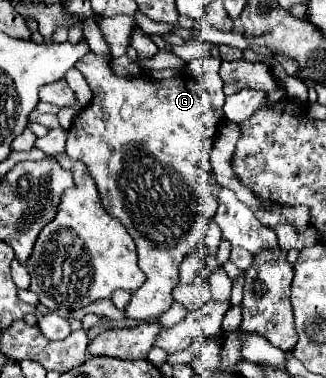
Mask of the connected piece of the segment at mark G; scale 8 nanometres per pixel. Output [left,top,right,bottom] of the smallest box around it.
[67,53,221,321]

